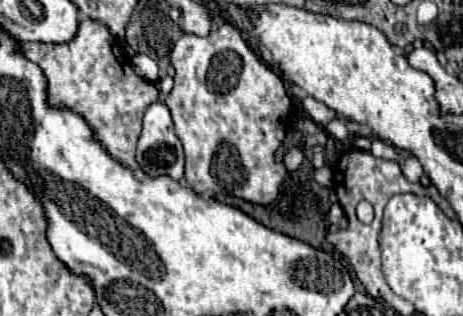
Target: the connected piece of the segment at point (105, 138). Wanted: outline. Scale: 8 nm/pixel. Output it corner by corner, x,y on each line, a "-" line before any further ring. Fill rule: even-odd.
87,18
79,22
77,34
71,42
21,42
19,52
43,68
47,80
47,104
83,116
105,152
119,164
137,170
135,146
141,134
141,114
145,112
145,106
157,100
159,92
155,84
135,74
111,30
105,24
-
123,64
127,64
127,74

